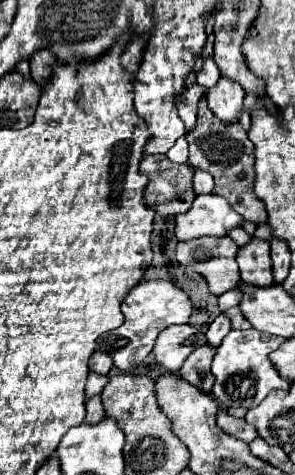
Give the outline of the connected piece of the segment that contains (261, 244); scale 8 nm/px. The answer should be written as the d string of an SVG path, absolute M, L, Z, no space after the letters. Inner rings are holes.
M252 237L244 247L238 249L236 257L240 265L240 277L244 283L268 287L272 285L272 265L270 265L270 243Z

